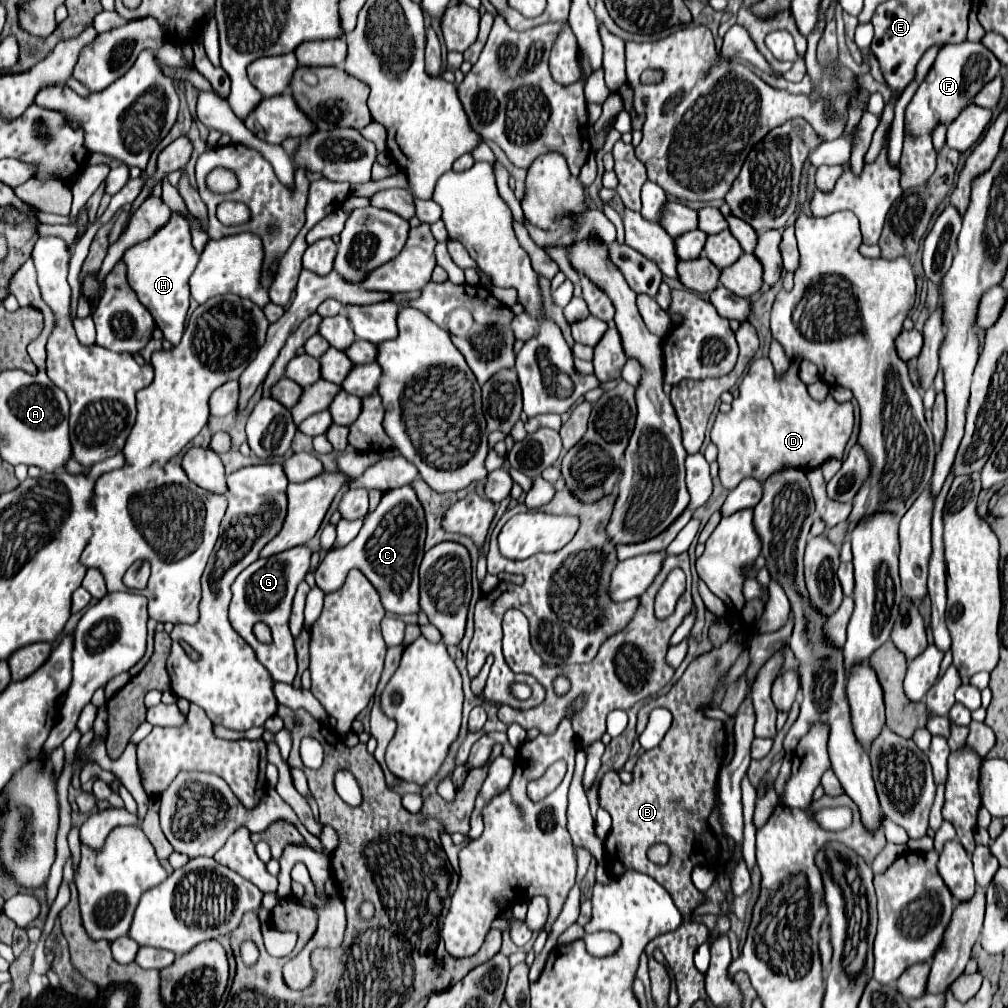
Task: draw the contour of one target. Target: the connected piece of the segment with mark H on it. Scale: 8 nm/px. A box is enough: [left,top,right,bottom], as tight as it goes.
[122,213,198,345]

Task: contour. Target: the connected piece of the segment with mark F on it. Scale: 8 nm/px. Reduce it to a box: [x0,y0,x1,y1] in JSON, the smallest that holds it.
[906,41,1000,135]

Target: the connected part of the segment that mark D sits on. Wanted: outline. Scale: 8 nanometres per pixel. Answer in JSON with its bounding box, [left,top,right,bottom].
[710,357,854,489]

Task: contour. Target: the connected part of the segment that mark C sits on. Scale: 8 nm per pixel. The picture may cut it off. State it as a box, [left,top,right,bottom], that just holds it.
[316,485,426,615]

